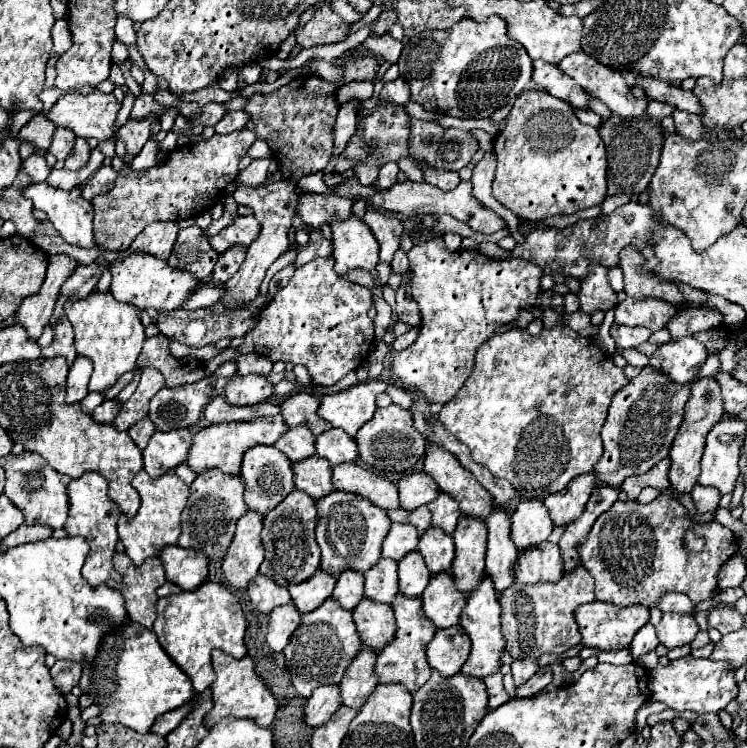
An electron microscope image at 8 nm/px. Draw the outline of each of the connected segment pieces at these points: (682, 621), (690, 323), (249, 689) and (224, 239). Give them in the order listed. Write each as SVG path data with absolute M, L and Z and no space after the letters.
M665 612L661 616L661 622L655 628L657 628L659 642L667 648L691 644L691 640L699 632L695 616L693 614L679 614L679 612Z
M687 308L673 318L673 322L667 324L673 338L683 338L693 332L703 332L713 326L719 326L723 322L723 314L719 310L709 308Z
M213 650L213 668L217 674L217 680L211 684L213 710L205 716L203 726L207 730L211 730L219 722L219 718L235 716L235 718L253 718L259 726L271 728L271 722L277 712L277 700L271 694L271 690L265 686L265 682L255 674L253 660L249 656L235 660L233 656L229 656L221 650Z
M237 216L233 220L233 224L229 224L227 228L223 228L219 234L211 236L209 244L217 252L225 252L233 244L249 246L249 242L253 242L253 238L257 238L259 230L261 230L261 226L259 226L259 222L257 222L255 216Z

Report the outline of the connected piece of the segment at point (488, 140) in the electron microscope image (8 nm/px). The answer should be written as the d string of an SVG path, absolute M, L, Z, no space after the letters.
M471 130L473 136L477 138L477 144L479 144L479 150L483 152L491 152L493 150L493 136L483 132L483 130Z

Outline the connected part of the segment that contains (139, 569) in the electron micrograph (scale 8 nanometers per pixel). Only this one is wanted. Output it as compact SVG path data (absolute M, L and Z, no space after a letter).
M127 554L113 556L115 570L121 574L121 582L107 582L109 588L119 590L125 598L125 610L131 622L145 628L153 628L157 616L157 588L163 586L165 572L163 562L155 556L145 560L141 566L133 566Z

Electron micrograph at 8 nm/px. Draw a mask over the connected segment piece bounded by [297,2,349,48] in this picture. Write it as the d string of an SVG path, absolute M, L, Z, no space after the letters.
M327 2L323 8L319 8L313 18L297 32L297 44L301 48L309 48L315 44L333 44L345 38L349 30L349 24L341 20Z

